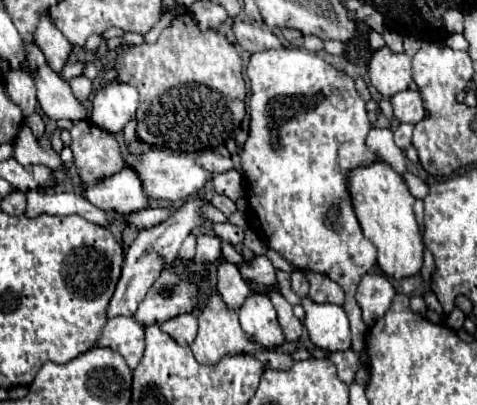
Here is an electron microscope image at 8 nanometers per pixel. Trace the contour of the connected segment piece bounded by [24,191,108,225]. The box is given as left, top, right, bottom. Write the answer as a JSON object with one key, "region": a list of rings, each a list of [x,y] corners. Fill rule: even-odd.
{"region":[[[26,191],[28,207],[26,217],[38,217],[42,213],[46,215],[80,215],[92,223],[106,225],[108,215],[100,209],[96,209],[86,197],[74,195],[74,193],[46,193],[46,191]]]}

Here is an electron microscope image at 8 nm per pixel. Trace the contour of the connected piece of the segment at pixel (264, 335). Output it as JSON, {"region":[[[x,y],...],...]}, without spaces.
{"region":[[[250,293],[246,297],[244,305],[240,307],[240,325],[250,337],[254,337],[264,347],[272,349],[286,341],[278,325],[276,309],[268,295]]]}

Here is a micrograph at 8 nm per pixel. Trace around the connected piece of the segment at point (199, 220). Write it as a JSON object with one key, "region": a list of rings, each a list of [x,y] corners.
{"region":[[[190,199],[180,209],[174,211],[172,219],[168,219],[168,221],[152,227],[152,229],[144,229],[144,231],[138,233],[136,241],[130,245],[130,249],[126,253],[120,281],[118,281],[116,291],[114,291],[112,299],[110,299],[108,317],[118,317],[118,315],[132,317],[134,315],[136,307],[140,305],[140,299],[144,299],[146,291],[152,287],[156,277],[166,267],[172,267],[172,263],[176,261],[182,241],[192,233],[192,229],[196,229],[196,227],[206,223],[206,217],[202,215],[202,205],[204,203],[206,203],[206,199]]]}

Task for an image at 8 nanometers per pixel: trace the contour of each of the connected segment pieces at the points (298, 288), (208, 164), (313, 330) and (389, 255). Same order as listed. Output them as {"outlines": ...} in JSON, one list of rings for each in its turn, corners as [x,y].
{"outlines":[[[[294,269],[290,273],[290,279],[292,279],[292,291],[300,297],[306,297],[308,295],[308,279],[306,275],[300,271],[300,269]]],[[[202,151],[196,158],[196,163],[200,163],[204,169],[208,169],[210,173],[224,173],[234,169],[234,163],[230,157],[222,157],[212,151]]],[[[304,299],[302,301],[302,307],[306,311],[306,315],[304,315],[304,327],[308,329],[310,341],[318,349],[324,349],[328,353],[334,353],[334,351],[346,351],[346,349],[352,347],[350,323],[348,323],[346,311],[340,305],[334,305],[334,303],[316,303],[312,299]]],[[[380,161],[372,165],[360,165],[348,173],[348,193],[364,237],[378,249],[380,269],[394,279],[416,275],[422,267],[424,247],[412,211],[414,199],[408,187],[404,187],[400,175],[396,175],[396,171],[392,171],[386,163]]]]}

